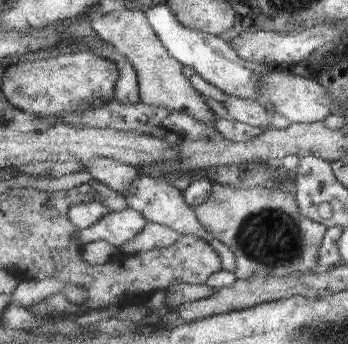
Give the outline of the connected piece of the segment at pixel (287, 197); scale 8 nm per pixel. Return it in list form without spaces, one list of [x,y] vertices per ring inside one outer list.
[[[214,182],[210,198],[200,206],[194,205],[194,208],[198,219],[206,230],[234,252],[237,259],[235,274],[238,280],[246,281],[256,274],[290,277],[295,273],[322,269],[318,265],[318,256],[320,256],[322,240],[325,241],[324,234],[326,234],[327,227],[303,214],[301,208],[298,207],[294,192],[286,192],[276,188],[262,188],[262,186],[246,190]]]

